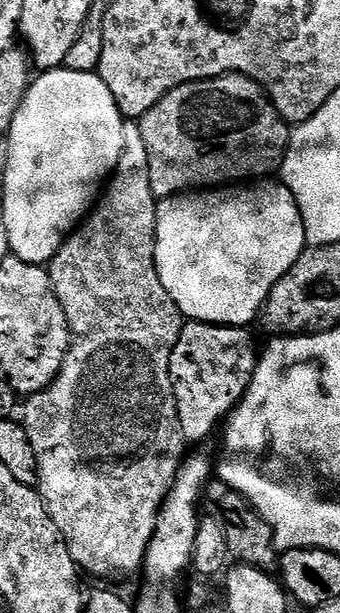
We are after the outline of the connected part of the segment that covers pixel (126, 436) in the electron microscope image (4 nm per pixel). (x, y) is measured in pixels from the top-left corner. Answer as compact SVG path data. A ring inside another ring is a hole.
M124 120L121 131L121 159L117 163L91 212L83 218L75 232L64 241L63 246L55 252L55 258L49 262L49 272L53 291L61 303L71 328L71 346L63 360L61 371L55 382L45 391L34 393L21 405L21 424L29 435L29 443L33 443L33 455L37 455L39 468L39 498L49 511L49 519L57 523L57 531L65 539L69 547L69 555L73 555L76 565L84 574L92 573L95 577L107 577L110 573L136 573L143 568L143 557L151 537L155 534L155 524L159 518L159 508L163 505L171 484L175 482L177 471L185 460L185 442L181 435L181 423L177 415L175 392L171 386L171 356L173 347L177 347L177 339L181 335L185 318L183 312L169 299L169 291L161 287L161 275L157 275L155 266L155 232L157 231L157 215L155 206L157 198L149 187L149 155L145 151L145 139L141 139L141 131L134 120Z

